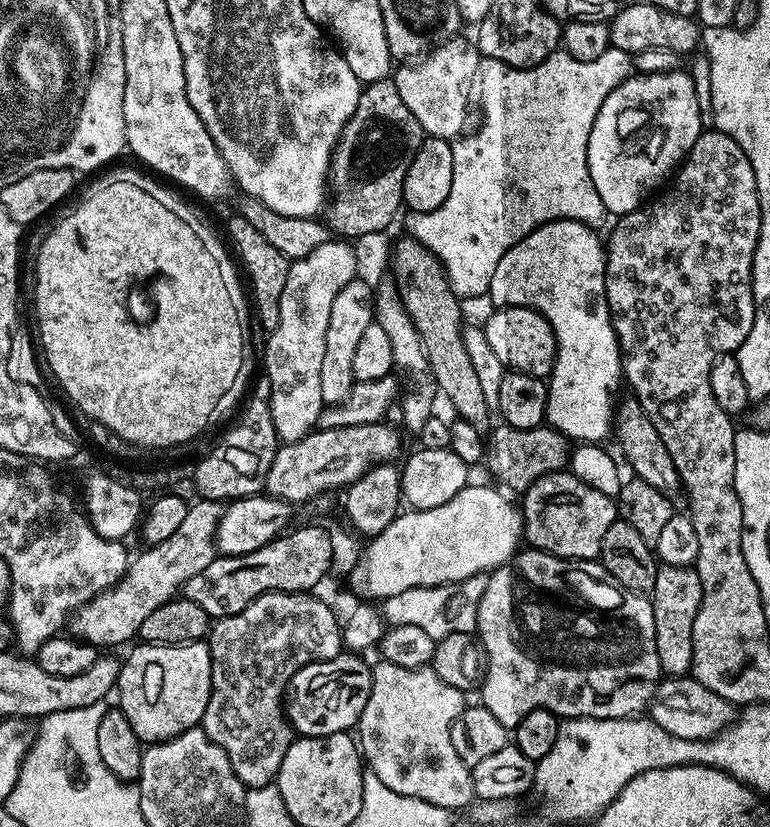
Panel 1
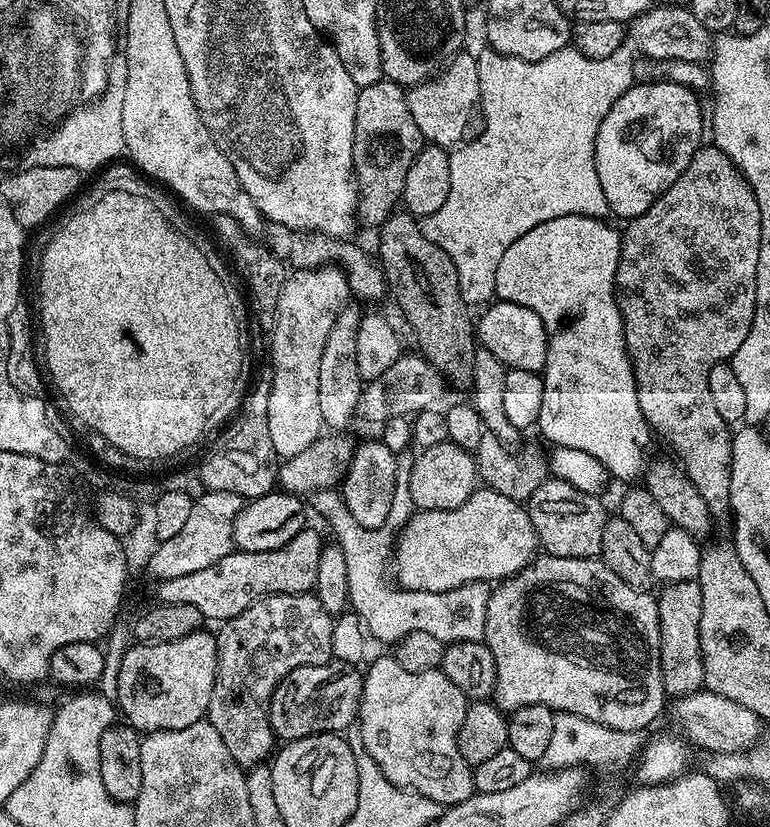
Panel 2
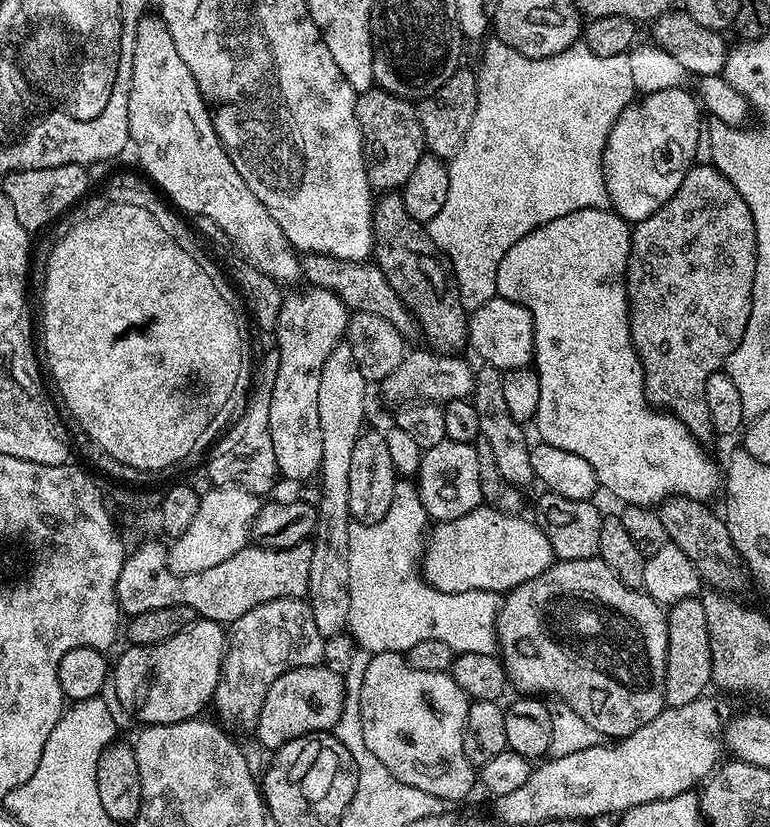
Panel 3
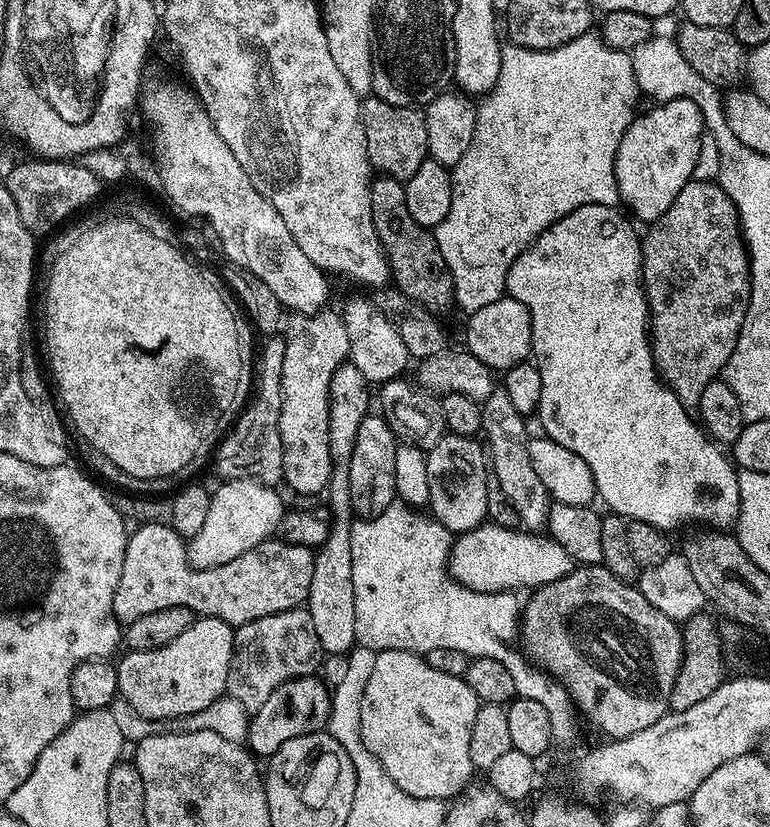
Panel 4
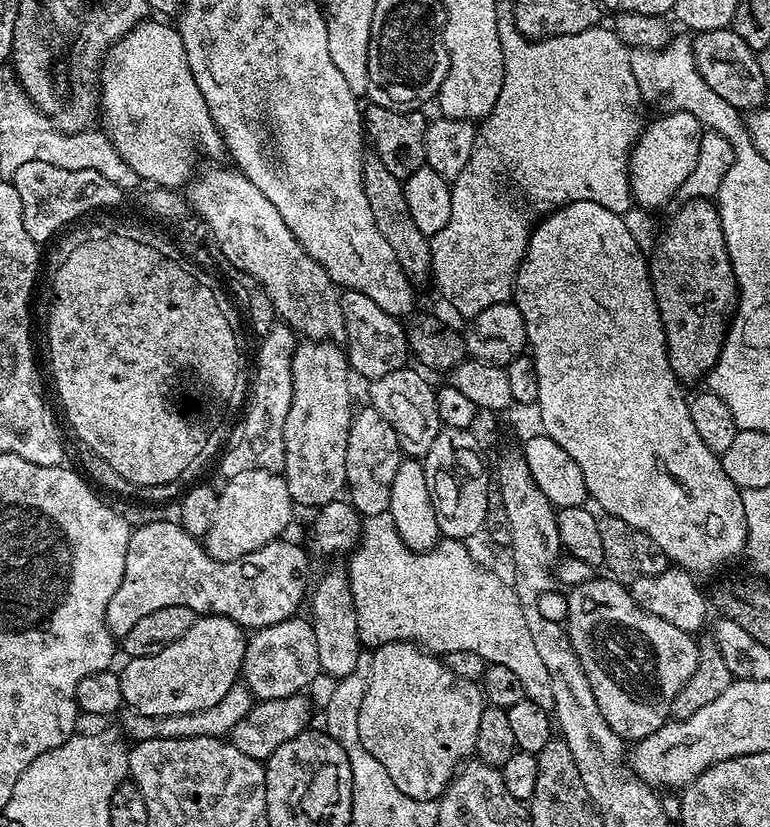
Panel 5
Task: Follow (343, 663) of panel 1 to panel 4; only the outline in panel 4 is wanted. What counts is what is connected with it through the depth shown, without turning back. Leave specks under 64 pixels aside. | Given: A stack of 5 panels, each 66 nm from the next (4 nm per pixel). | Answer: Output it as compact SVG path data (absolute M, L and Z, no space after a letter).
M312 674L294 676L278 686L278 690L274 690L274 694L270 694L270 698L266 698L266 702L262 702L262 706L258 706L258 710L251 713L247 747L257 758L270 758L290 738L321 731L327 725L331 705L332 694L323 679Z

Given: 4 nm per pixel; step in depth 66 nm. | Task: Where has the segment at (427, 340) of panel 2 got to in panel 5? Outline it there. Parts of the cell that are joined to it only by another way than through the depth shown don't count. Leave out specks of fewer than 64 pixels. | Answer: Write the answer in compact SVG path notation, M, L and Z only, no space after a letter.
M374 154L365 155L362 166L362 190L366 194L366 202L370 202L370 214L374 214L374 226L382 238L386 238L389 246L394 246L394 258L398 258L398 266L413 282L429 279L432 270L432 241L422 230L418 230L404 193L404 180L390 174L386 170L386 162Z

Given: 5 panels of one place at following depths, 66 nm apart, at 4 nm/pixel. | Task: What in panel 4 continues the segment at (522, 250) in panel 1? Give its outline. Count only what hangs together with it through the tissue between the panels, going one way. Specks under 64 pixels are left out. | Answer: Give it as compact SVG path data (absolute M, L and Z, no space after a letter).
M587 204L578 210L574 210L570 214L566 214L558 222L554 222L547 228L544 233L537 239L532 241L524 253L513 262L508 271L508 287L506 289L507 295L512 296L518 302L522 302L526 306L526 310L530 310L530 322L532 323L532 356L536 369L542 374L542 398L540 399L540 406L538 409L538 417L540 416L540 424L543 435L547 436L549 440L558 442L562 446L566 446L566 450L574 450L574 454L578 454L578 458L582 458L582 462L586 462L586 466L590 466L590 474L594 474L594 486L596 487L597 497L617 516L623 516L625 520L649 523L650 526L661 530L669 530L668 528L680 528L683 524L709 524L709 529L712 530L728 530L739 521L740 518L740 495L738 494L738 469L727 455L722 453L721 445L717 444L703 427L694 419L693 413L684 407L674 394L674 390L670 390L667 384L660 378L660 371L656 369L656 363L652 357L652 342L650 339L650 321L648 319L648 300L644 296L644 283L640 280L640 242L642 239L641 233L635 232L632 229L633 221L619 207L611 208L610 206L598 206L597 204Z

